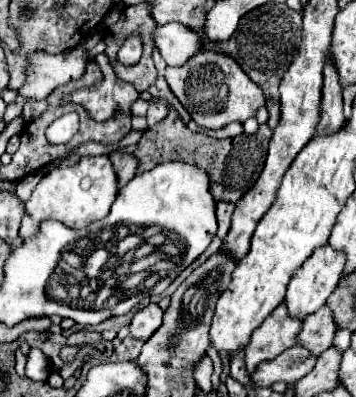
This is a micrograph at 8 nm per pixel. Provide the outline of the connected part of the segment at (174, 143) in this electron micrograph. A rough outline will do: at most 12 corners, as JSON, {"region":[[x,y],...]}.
{"region":[[176,112],[136,144],[138,174],[184,160],[236,204],[258,180],[272,130],[210,138]]}

